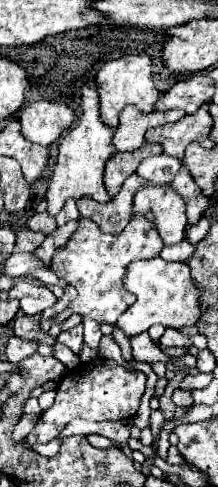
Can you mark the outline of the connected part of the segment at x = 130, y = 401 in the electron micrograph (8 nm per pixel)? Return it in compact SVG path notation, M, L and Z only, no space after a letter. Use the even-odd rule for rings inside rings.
M91 359L87 363L77 365L75 369L67 371L65 377L59 381L55 403L45 409L33 431L27 435L27 441L33 443L49 443L63 431L63 427L71 419L87 419L87 421L119 421L119 419L131 419L137 409L139 401L145 391L143 373L135 373L133 369L125 369L123 365L111 361L111 359Z

